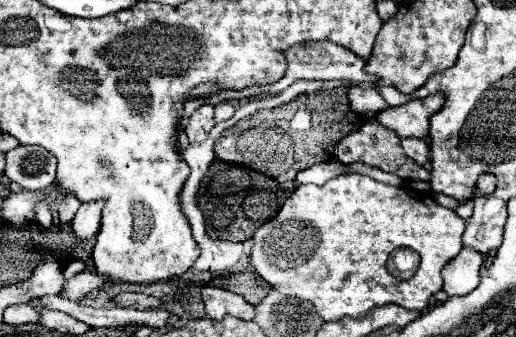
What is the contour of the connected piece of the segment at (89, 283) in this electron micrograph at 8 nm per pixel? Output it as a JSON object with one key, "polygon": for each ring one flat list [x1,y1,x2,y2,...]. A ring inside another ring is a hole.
{"polygon":[[85,269,80,274,74,274,70,276,66,282,64,282,64,290,60,292,62,298,68,298,72,302,82,302,84,296,92,290,98,290,102,288,106,282,104,278,100,278,100,272,94,272,94,270]]}

